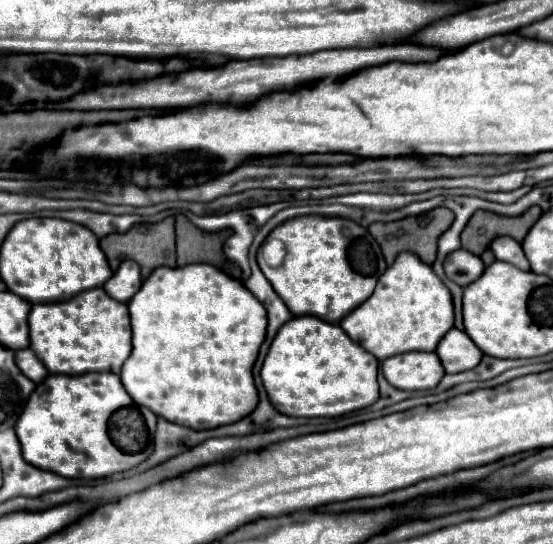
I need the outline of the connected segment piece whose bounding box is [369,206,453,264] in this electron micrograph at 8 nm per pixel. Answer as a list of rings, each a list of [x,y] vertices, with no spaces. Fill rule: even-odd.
[[[439,206],[423,216],[409,216],[409,218],[397,220],[397,222],[393,222],[393,226],[389,226],[387,222],[373,222],[369,226],[369,232],[379,242],[387,264],[391,264],[395,260],[395,256],[405,250],[415,252],[425,264],[433,264],[437,258],[437,240],[451,224],[453,224],[453,212],[445,206]]]

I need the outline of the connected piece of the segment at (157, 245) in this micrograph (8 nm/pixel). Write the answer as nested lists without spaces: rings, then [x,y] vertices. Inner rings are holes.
[[[169,216],[157,224],[139,224],[125,234],[109,234],[101,238],[101,250],[105,252],[111,270],[119,268],[125,258],[135,260],[141,266],[143,276],[147,278],[157,266],[175,266],[175,218]]]

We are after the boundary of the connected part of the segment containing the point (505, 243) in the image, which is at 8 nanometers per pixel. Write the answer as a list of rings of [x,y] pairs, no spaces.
[[[501,236],[501,238],[495,238],[491,242],[491,250],[495,254],[497,260],[503,260],[503,262],[509,262],[521,270],[529,270],[529,260],[525,258],[525,252],[521,248],[521,244],[517,240],[513,240],[511,236]]]

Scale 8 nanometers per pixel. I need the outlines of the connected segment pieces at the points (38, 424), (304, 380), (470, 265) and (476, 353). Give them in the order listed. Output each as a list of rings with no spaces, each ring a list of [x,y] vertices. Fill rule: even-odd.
[[[85,372],[79,376],[49,374],[37,384],[31,400],[27,400],[27,408],[23,408],[23,416],[19,416],[15,426],[25,460],[37,468],[67,478],[103,478],[143,462],[151,452],[141,450],[137,454],[125,454],[115,448],[115,444],[121,448],[143,448],[155,434],[157,418],[151,426],[147,426],[137,408],[123,408],[131,404],[133,400],[125,392],[121,378],[113,372]],[[109,436],[115,444],[109,442]]]
[[[315,316],[291,318],[279,328],[261,368],[261,380],[271,404],[285,416],[341,416],[379,398],[379,362],[355,344],[341,326]]]
[[[463,248],[451,252],[451,256],[447,256],[445,260],[447,276],[459,286],[471,284],[479,274],[483,274],[483,270],[485,270],[483,260]]]
[[[451,328],[445,334],[445,338],[439,342],[435,352],[441,358],[447,374],[471,370],[483,358],[483,352],[475,346],[475,342],[465,332],[461,332],[457,328]]]

